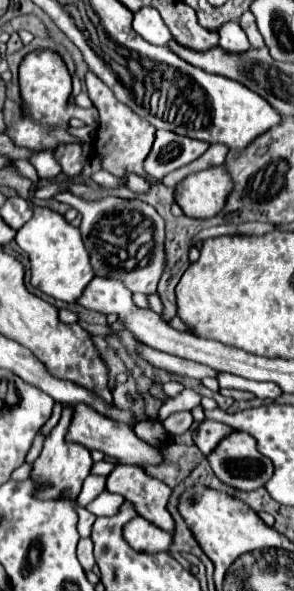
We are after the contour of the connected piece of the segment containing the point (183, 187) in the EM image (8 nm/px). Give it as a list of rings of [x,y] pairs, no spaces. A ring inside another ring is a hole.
[[[224,166],[206,168],[200,172],[200,180],[196,176],[188,176],[174,190],[174,200],[182,208],[182,212],[190,218],[212,218],[216,216],[230,194],[232,180],[226,174]],[[186,180],[192,180],[186,184]]]

